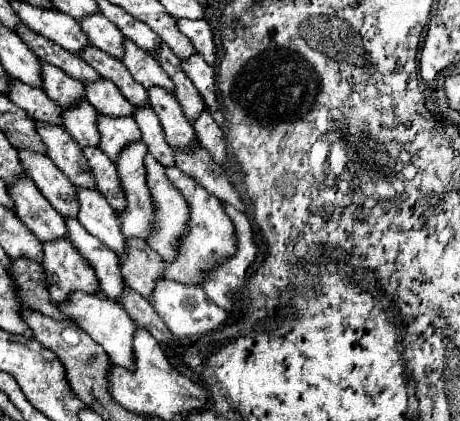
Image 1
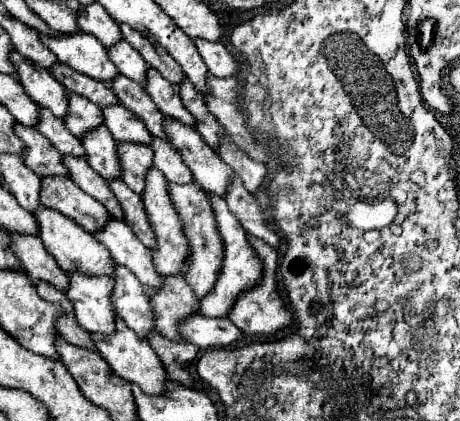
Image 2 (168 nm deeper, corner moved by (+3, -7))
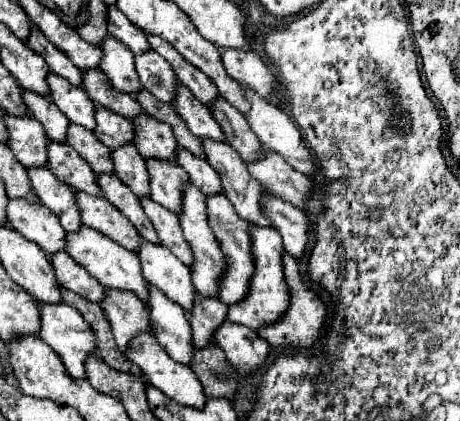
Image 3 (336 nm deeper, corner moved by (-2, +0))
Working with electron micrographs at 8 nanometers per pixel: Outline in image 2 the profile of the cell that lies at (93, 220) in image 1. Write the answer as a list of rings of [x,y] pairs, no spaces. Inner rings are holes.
[[[110,218],[106,228],[100,230],[100,234],[94,234],[94,236],[96,236],[96,240],[100,240],[110,250],[114,262],[132,270],[144,286],[148,286],[152,290],[162,288],[160,286],[162,274],[156,270],[154,262],[152,262],[150,248],[140,244],[140,240],[128,228],[126,222]]]

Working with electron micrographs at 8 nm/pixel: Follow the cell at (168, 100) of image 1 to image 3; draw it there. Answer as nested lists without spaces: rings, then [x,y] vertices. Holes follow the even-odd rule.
[[[203,139],[203,151],[207,163],[219,173],[223,193],[233,203],[237,215],[255,225],[269,227],[271,223],[261,215],[259,209],[259,199],[265,189],[249,175],[245,161],[241,161],[241,157],[223,141]]]

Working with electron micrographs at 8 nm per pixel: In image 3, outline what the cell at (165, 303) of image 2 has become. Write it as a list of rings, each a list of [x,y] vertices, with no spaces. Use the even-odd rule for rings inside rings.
[[[195,293],[193,309],[189,311],[189,323],[191,323],[191,335],[195,347],[205,347],[213,339],[213,331],[225,321],[227,317],[227,305],[221,303],[215,297],[201,297],[201,293]]]

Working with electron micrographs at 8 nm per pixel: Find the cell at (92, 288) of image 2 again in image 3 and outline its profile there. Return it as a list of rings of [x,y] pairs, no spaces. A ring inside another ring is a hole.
[[[105,289],[105,299],[99,303],[115,337],[117,347],[123,351],[129,341],[149,329],[149,315],[145,313],[143,301],[135,293],[121,289]]]

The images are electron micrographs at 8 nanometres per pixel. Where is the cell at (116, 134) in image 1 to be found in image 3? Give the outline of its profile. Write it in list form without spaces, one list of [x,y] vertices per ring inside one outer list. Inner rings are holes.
[[[147,159],[151,199],[165,209],[177,213],[181,209],[181,189],[187,181],[187,173],[173,161]]]

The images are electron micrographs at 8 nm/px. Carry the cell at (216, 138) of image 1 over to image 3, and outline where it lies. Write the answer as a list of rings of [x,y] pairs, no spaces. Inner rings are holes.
[[[263,151],[257,161],[247,163],[247,169],[271,195],[281,197],[295,207],[303,207],[303,201],[309,197],[311,181],[303,173],[291,169],[279,153]]]

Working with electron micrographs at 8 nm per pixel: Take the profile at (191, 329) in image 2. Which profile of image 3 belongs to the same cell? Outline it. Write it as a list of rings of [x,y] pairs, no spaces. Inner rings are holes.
[[[223,321],[213,333],[213,341],[225,351],[227,361],[235,365],[239,373],[249,373],[265,363],[271,345],[257,335],[257,331],[247,329],[231,321]]]

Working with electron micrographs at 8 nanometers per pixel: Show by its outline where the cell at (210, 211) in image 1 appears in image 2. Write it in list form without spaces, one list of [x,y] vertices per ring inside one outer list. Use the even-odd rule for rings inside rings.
[[[208,194],[210,200],[212,200],[212,210],[214,210],[214,216],[216,216],[216,222],[218,222],[218,230],[220,230],[220,236],[224,240],[224,260],[222,260],[222,272],[220,272],[220,278],[214,286],[214,290],[200,300],[200,308],[202,308],[202,314],[208,316],[208,318],[226,318],[228,312],[232,310],[236,298],[254,288],[262,278],[262,260],[256,256],[254,248],[250,246],[248,238],[246,238],[246,230],[242,228],[240,220],[228,210],[226,206],[226,200],[220,198],[220,196],[212,196]]]

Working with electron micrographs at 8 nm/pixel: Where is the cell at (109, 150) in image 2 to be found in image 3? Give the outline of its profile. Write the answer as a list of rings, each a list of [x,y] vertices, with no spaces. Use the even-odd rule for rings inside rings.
[[[133,143],[113,149],[113,173],[137,197],[149,197],[149,173],[145,167],[145,159],[137,153]]]

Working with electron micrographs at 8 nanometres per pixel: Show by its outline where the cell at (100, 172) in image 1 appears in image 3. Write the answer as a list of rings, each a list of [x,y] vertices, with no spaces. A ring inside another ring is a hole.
[[[139,197],[139,203],[141,203],[145,215],[151,219],[151,223],[153,223],[153,227],[157,231],[159,243],[163,247],[167,247],[185,265],[191,265],[193,257],[191,257],[189,245],[187,245],[187,241],[185,241],[185,237],[181,233],[181,225],[177,221],[177,215],[169,213],[165,207],[157,205],[149,197]]]

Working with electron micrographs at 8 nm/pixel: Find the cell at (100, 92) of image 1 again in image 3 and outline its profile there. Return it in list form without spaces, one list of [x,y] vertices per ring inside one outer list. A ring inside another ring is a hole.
[[[147,113],[137,115],[133,121],[133,129],[135,129],[135,147],[137,151],[149,159],[175,159],[175,149],[179,147],[173,131],[169,125],[161,123],[161,121],[153,121],[153,117],[149,117]]]

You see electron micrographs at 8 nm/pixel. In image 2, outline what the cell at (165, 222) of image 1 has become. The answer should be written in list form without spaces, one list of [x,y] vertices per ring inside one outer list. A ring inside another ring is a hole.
[[[192,182],[192,184],[168,184],[170,186],[170,194],[172,194],[172,202],[176,212],[180,214],[180,220],[184,224],[184,232],[188,236],[190,242],[190,256],[186,262],[186,272],[182,274],[184,280],[188,280],[188,284],[192,286],[192,290],[196,292],[198,298],[204,298],[206,294],[212,292],[216,278],[220,274],[222,268],[222,258],[224,258],[224,244],[220,238],[220,232],[216,230],[216,218],[208,200],[206,190]]]

